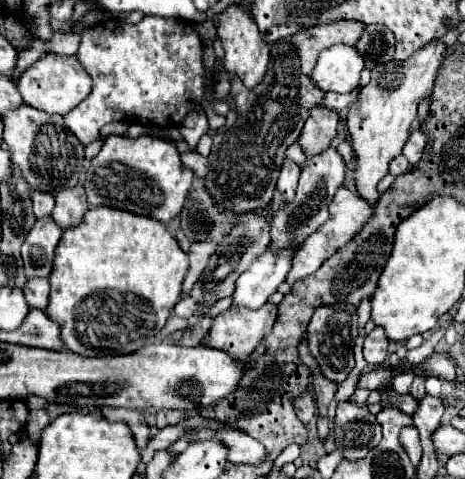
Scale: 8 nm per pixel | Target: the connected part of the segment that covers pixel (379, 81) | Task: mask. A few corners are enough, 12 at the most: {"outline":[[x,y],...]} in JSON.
{"outline":[[449,47],[377,65],[349,109],[359,195],[401,155]]}

